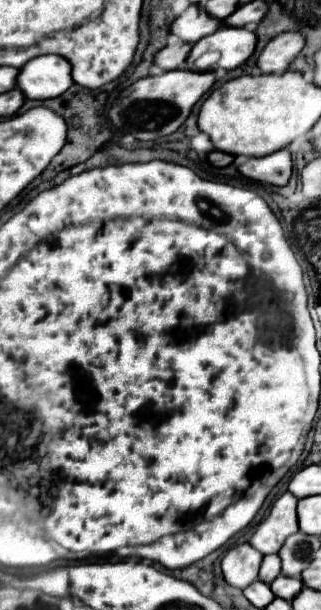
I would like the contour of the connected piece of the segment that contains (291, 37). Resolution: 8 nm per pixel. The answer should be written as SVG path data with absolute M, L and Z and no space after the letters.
M283 32L267 42L267 46L257 56L255 64L265 74L269 74L269 72L281 74L289 68L293 58L301 52L303 44L305 44L305 40L303 40L303 36L299 36L299 32Z

